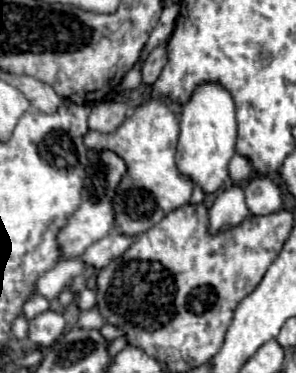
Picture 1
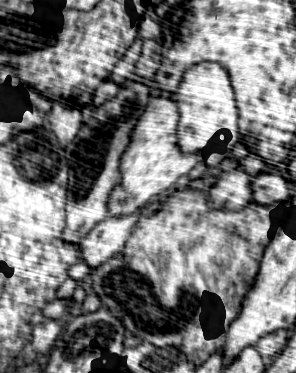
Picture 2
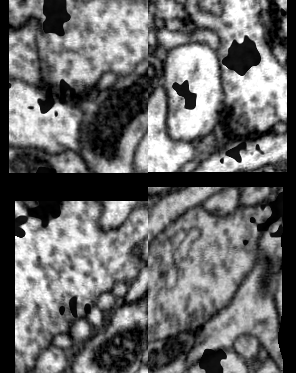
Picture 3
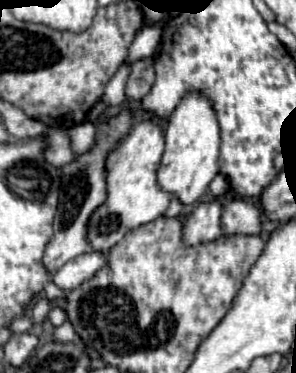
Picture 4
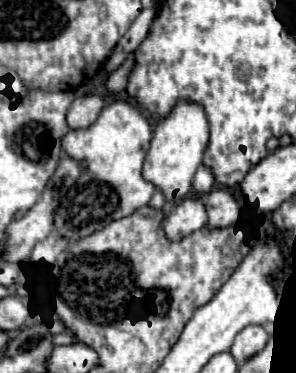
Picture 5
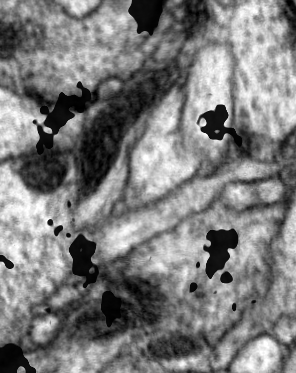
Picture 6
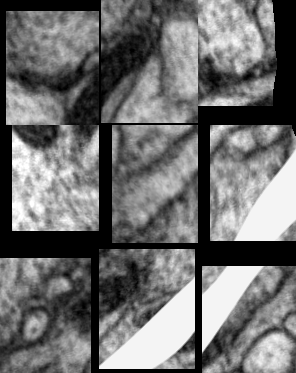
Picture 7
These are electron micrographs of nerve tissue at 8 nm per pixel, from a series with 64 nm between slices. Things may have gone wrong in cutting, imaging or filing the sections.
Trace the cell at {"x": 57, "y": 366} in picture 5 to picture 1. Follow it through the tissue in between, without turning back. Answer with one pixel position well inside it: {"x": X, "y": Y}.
{"x": 132, "y": 365}

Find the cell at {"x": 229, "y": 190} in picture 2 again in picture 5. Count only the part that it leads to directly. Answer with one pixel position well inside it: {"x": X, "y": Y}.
{"x": 189, "y": 216}

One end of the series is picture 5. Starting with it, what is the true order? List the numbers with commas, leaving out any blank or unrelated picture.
5, 1, 4, 2, 6, 7, 3

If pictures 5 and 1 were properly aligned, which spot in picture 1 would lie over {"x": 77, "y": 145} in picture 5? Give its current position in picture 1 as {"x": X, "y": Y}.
{"x": 101, "y": 150}

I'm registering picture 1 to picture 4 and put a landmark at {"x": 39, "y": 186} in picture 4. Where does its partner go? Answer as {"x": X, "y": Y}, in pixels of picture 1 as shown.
{"x": 66, "y": 159}

